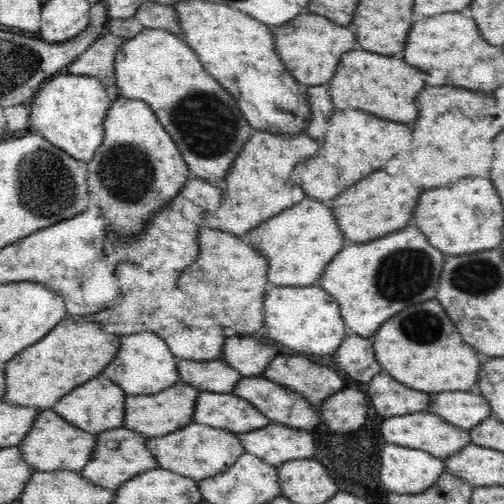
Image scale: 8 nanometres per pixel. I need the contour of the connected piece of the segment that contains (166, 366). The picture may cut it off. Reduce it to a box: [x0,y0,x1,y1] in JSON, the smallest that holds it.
[101,332,180,395]

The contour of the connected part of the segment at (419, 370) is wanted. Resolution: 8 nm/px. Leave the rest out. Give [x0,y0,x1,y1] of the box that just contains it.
[374,299,484,391]

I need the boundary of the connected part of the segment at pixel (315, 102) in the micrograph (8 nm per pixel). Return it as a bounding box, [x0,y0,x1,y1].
[305,85,334,141]

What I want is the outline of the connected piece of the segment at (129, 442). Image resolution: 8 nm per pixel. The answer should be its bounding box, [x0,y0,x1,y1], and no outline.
[79,426,158,491]

